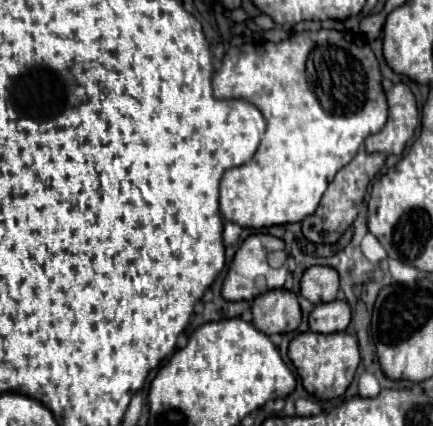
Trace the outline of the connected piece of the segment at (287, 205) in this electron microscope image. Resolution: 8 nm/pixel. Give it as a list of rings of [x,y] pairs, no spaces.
[[[315,30],[301,32],[299,36],[291,36],[281,42],[259,42],[251,46],[247,44],[245,48],[235,46],[227,50],[223,66],[213,74],[211,86],[215,98],[243,98],[257,106],[269,128],[265,130],[253,160],[243,166],[229,168],[219,184],[219,210],[223,218],[245,228],[301,222],[305,216],[315,212],[323,192],[327,190],[329,178],[349,164],[361,142],[379,132],[387,122],[387,100],[381,88],[379,62],[369,44],[353,32]]]

